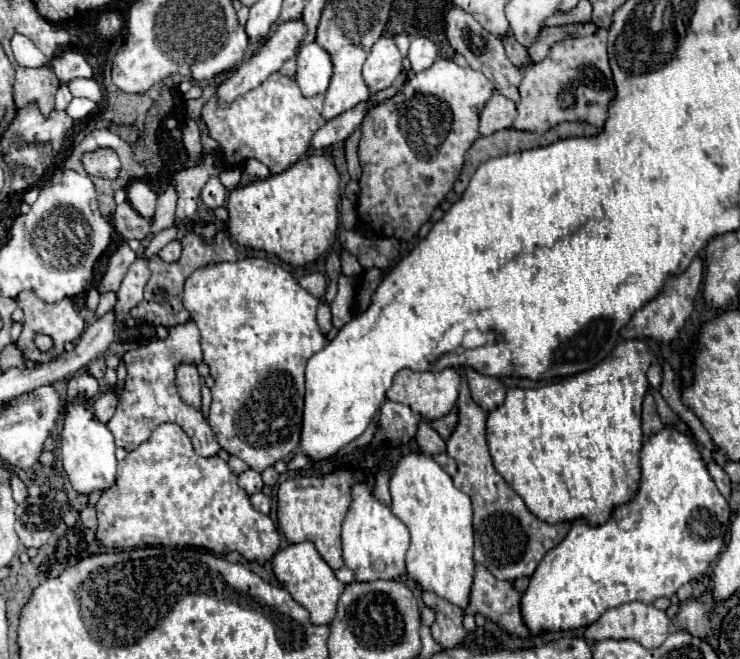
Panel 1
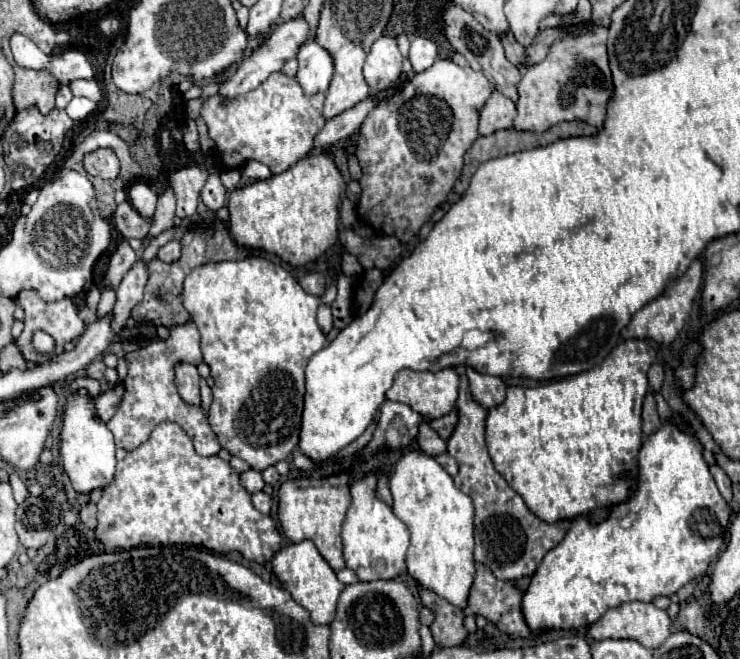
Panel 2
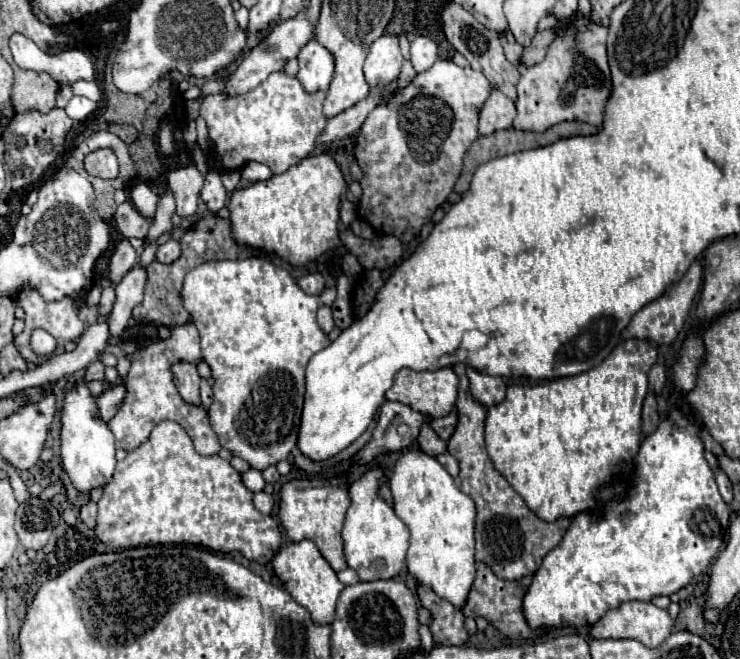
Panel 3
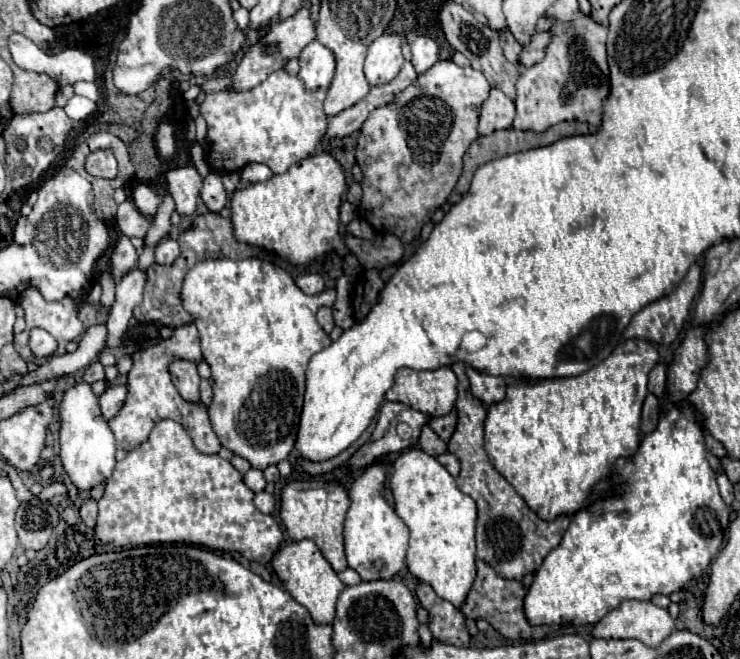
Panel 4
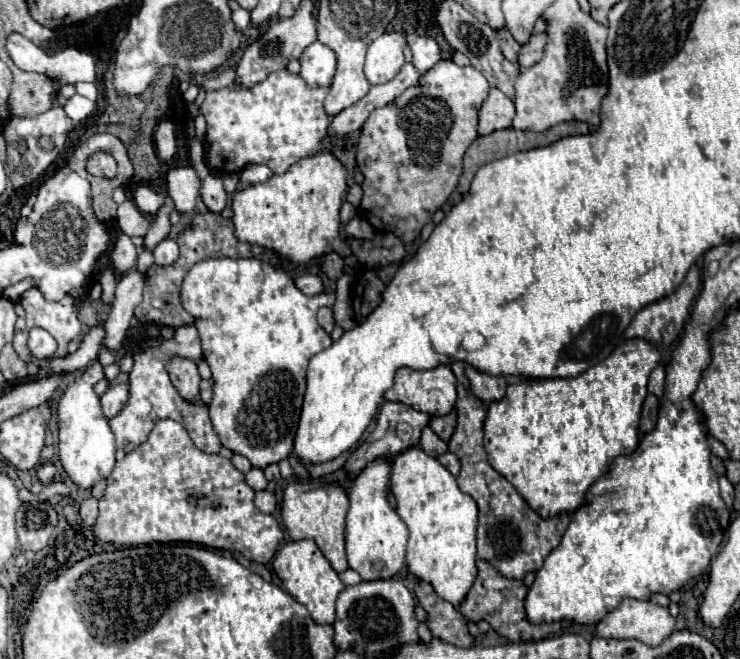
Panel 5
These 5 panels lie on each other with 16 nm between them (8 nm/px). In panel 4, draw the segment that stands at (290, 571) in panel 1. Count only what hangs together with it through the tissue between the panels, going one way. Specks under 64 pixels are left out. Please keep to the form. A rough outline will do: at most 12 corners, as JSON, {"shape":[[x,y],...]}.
{"shape":[[312,540],[284,544],[272,560],[316,624],[332,624],[344,590]]}

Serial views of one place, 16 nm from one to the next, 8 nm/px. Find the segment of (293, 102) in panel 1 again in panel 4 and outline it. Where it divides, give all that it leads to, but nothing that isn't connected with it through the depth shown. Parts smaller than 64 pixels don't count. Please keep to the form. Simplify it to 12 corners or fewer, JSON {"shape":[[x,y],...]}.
{"shape":[[272,72],[206,94],[206,162],[284,174],[316,154],[326,88]]}

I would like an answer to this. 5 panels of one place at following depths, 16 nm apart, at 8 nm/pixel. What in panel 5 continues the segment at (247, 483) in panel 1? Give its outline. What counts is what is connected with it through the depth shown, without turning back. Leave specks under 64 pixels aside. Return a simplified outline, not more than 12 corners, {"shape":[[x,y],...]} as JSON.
{"shape":[[252,468],[248,474],[248,484],[252,488],[264,490],[268,480],[264,470]]}

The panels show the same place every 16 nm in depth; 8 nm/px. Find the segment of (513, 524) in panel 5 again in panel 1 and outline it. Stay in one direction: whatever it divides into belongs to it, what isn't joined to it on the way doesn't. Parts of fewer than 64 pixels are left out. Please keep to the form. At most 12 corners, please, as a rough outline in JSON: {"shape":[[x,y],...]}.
{"shape":[[464,368],[448,454],[472,498],[474,560],[532,576],[570,522],[538,520],[494,470]]}

